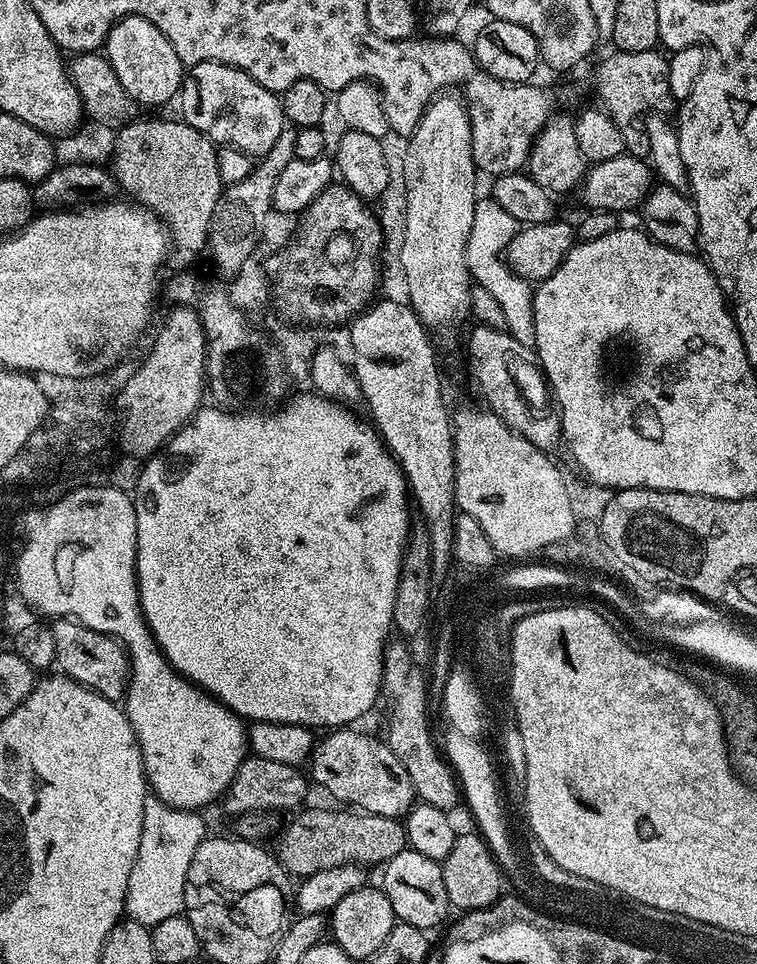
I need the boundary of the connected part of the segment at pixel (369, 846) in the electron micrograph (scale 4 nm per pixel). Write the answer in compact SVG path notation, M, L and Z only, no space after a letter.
M307 808L297 811L291 817L293 820L285 826L284 833L282 828L275 837L277 840L274 855L284 871L293 877L303 878L318 870L347 864L380 866L387 863L399 851L398 843L396 844L398 822L395 817L361 814L356 810L331 812L328 808Z

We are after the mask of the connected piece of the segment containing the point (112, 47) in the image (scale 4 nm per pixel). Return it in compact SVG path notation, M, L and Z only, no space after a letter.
M124 16L113 24L108 39L104 41L103 51L110 66L114 66L114 74L118 74L118 82L130 94L137 105L168 104L177 99L180 86L184 83L186 65L178 58L174 46L146 18L141 16Z

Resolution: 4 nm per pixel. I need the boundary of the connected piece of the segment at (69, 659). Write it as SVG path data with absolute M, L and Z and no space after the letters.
M71 618L53 619L50 627L54 634L55 667L63 675L86 686L91 692L97 692L102 698L117 702L123 701L124 693L128 691L128 651L113 636L107 636L98 630L90 630L90 626L82 626Z

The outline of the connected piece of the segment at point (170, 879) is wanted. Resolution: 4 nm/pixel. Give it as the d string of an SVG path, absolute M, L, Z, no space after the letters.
M153 795L144 800L142 814L142 838L138 842L138 858L134 858L134 870L130 870L130 882L126 882L124 910L127 919L151 930L166 918L181 915L184 910L186 874L194 850L206 839L204 820L199 811L175 808Z

